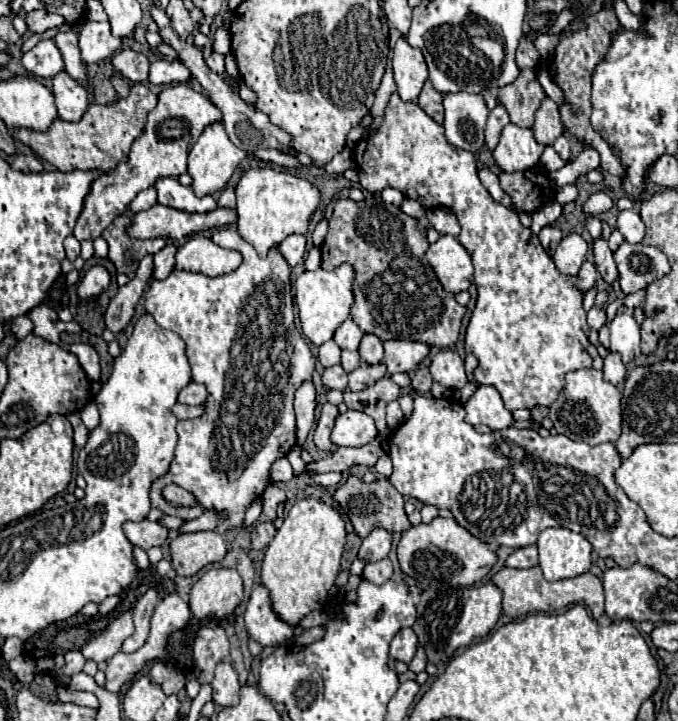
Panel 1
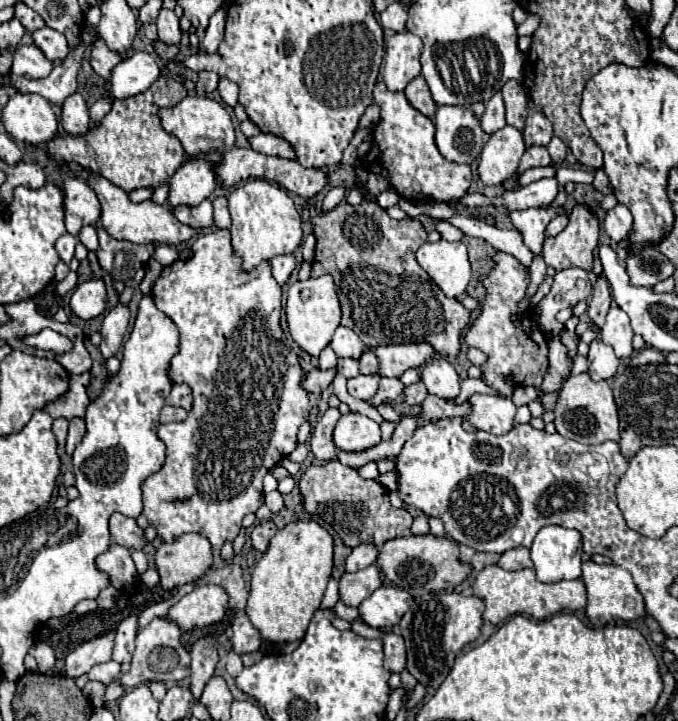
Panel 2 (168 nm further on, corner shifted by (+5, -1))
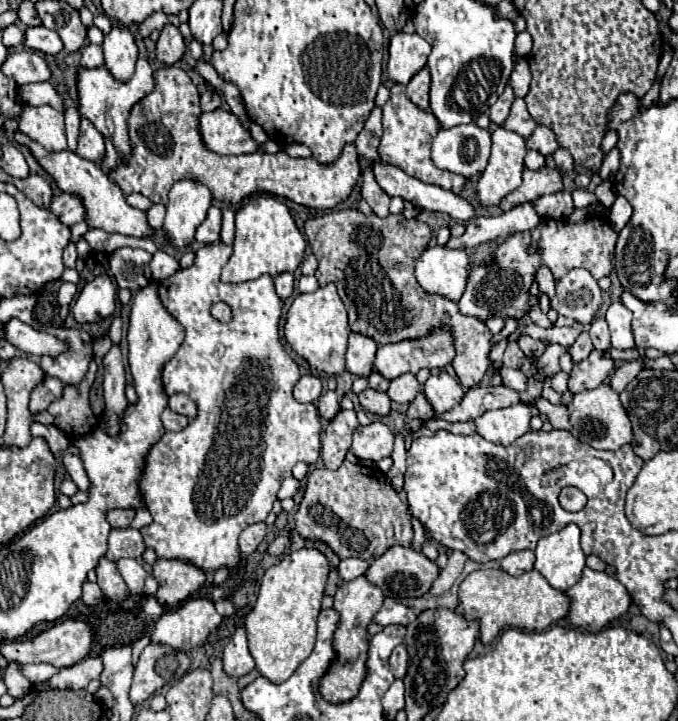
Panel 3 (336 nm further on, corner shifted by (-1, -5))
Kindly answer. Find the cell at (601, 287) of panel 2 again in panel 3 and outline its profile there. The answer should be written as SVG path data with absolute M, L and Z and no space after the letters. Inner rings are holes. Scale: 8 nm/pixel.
M597 317L591 325L589 325L589 335L591 335L591 341L593 341L593 347L597 351L607 351L611 347L611 341L609 341L609 329L607 329L607 321Z

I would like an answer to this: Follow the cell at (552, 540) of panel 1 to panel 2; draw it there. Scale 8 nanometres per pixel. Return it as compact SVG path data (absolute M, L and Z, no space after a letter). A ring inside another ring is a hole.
M543 527L533 539L531 561L541 583L557 583L581 577L583 539L575 529Z

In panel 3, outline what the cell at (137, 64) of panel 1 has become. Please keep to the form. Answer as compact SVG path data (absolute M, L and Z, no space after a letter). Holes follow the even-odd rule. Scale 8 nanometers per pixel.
M85 45L81 49L81 65L83 67L103 67L103 51L99 45Z

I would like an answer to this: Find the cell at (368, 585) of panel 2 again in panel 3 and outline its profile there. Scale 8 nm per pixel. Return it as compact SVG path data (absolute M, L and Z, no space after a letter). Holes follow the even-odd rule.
M357 577L349 583L343 583L333 595L333 609L339 613L339 627L333 635L335 659L331 661L325 675L319 679L319 695L329 703L345 703L357 697L361 683L367 675L367 651L369 651L369 633L367 625L373 621L375 613L383 605L383 593L371 585L365 577Z

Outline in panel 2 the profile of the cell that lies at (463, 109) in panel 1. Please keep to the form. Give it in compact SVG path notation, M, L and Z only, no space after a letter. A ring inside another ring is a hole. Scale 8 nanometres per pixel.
M439 105L435 141L441 155L455 163L473 163L483 149L483 129L469 107Z

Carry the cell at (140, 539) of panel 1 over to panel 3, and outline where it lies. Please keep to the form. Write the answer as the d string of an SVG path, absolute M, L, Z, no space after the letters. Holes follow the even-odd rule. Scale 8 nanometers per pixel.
M109 509L107 511L107 521L113 529L125 529L135 517L135 509Z

